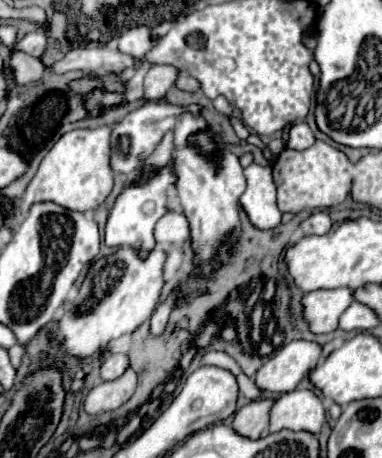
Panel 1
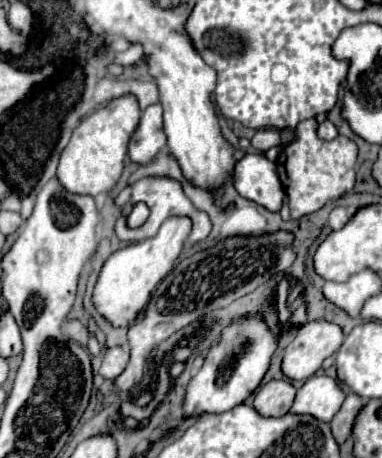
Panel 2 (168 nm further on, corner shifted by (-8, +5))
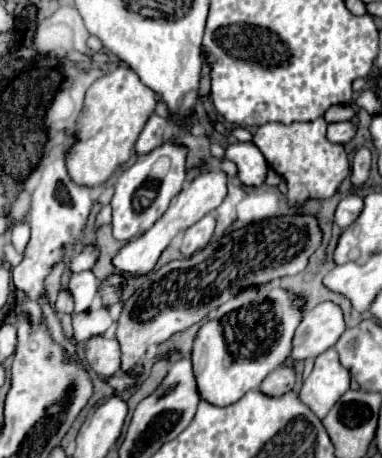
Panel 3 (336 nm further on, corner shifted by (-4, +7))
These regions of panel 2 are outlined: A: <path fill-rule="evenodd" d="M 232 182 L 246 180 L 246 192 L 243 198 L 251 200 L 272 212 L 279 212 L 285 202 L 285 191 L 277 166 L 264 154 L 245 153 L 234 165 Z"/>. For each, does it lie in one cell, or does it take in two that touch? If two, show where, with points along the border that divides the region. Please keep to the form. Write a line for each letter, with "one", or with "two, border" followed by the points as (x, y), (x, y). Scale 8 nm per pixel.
A: one

